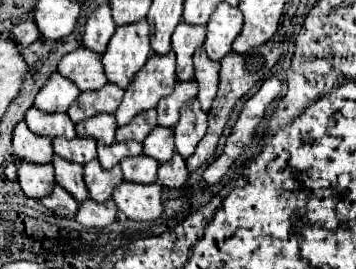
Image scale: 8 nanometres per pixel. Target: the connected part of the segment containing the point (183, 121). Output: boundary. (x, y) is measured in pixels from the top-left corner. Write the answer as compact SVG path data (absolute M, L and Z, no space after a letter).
M193 100L181 108L179 122L175 124L175 150L183 156L189 158L193 154L195 146L203 138L207 130L207 114L201 110L199 102Z

